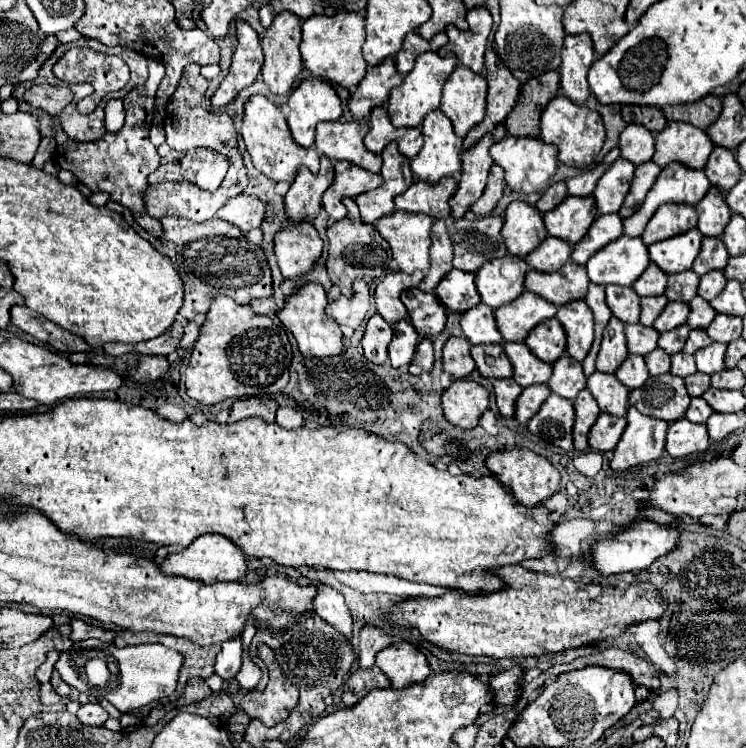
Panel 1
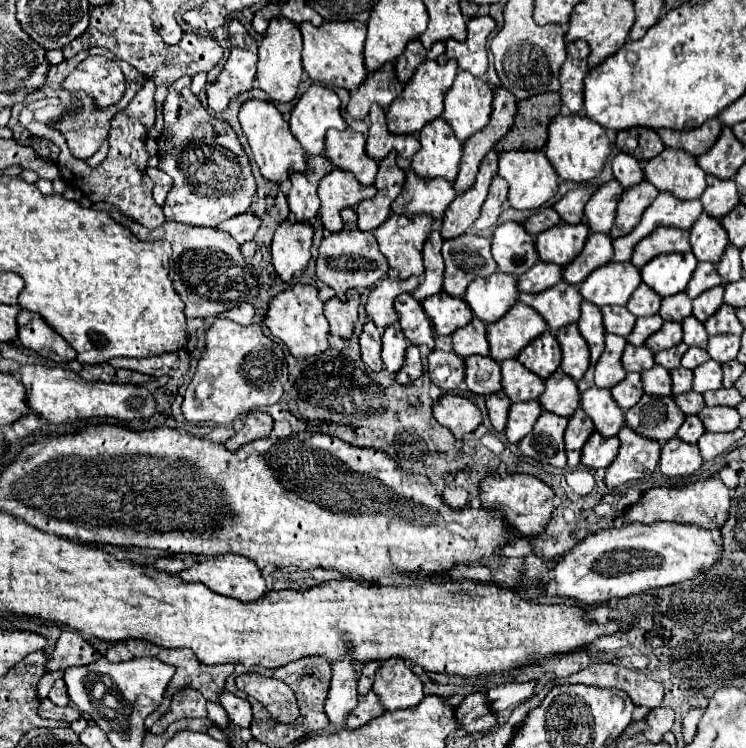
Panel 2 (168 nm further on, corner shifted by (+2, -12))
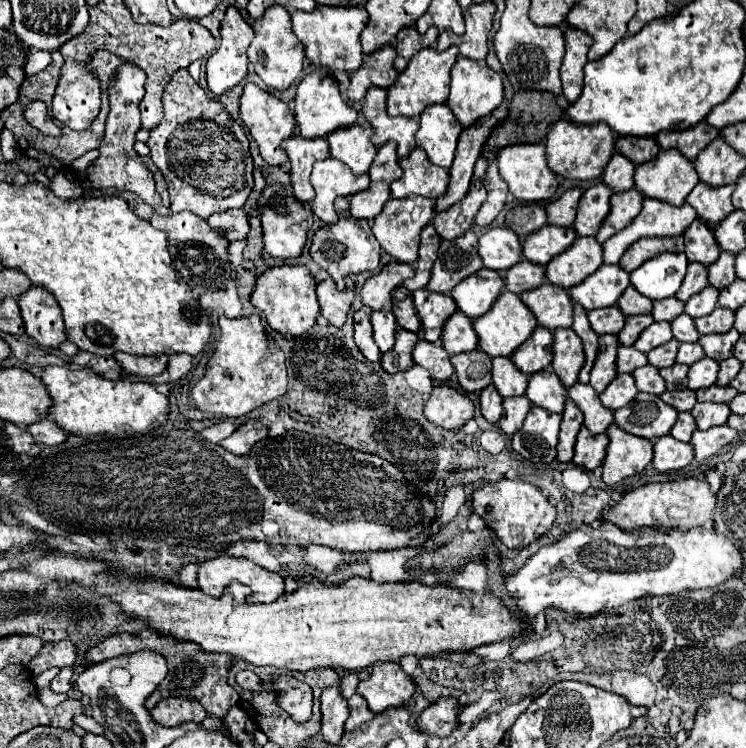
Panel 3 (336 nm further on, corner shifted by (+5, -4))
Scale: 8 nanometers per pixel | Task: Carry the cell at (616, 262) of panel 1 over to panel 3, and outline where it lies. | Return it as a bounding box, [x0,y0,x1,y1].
[569,264,629,310]

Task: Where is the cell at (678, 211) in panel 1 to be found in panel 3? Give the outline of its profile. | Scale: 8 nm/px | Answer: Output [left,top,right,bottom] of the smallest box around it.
[619,236,683,272]

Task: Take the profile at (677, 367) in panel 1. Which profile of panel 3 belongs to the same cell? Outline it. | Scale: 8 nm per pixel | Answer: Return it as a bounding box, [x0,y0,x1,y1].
[661,364,689,390]

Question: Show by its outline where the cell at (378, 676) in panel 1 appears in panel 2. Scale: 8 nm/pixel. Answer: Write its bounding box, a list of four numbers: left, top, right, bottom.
[346,690,382,730]

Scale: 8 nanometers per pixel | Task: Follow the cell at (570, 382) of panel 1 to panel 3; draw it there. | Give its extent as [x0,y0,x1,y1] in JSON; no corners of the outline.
[525,368,567,414]

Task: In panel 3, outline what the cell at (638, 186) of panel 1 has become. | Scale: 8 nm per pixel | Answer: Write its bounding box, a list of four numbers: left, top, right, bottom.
[595,188,643,244]

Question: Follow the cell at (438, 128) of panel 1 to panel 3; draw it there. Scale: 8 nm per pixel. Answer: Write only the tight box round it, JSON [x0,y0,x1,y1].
[415,104,461,168]

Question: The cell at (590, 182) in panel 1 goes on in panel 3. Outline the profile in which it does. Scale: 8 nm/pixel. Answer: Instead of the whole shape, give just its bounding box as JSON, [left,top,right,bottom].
[545,188,581,226]

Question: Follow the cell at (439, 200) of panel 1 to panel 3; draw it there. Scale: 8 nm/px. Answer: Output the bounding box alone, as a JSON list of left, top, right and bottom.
[391,148,449,200]

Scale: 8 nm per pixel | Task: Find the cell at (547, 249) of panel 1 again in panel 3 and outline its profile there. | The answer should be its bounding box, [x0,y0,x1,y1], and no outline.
[505,260,545,294]

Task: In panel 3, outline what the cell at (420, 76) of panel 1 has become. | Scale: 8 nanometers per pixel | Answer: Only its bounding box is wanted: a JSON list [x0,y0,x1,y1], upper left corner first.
[387,46,459,118]

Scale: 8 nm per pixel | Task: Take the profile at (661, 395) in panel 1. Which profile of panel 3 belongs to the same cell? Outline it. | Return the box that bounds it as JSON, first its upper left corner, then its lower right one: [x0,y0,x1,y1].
[615,392,677,438]

